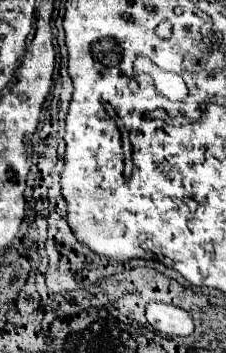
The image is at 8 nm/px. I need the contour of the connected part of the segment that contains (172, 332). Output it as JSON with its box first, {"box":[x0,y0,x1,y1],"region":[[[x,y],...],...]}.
{"box":[145,303,193,337],"region":[[[149,303],[145,317],[165,337],[187,337],[193,333],[193,321],[189,313],[179,307],[165,303]]]}

